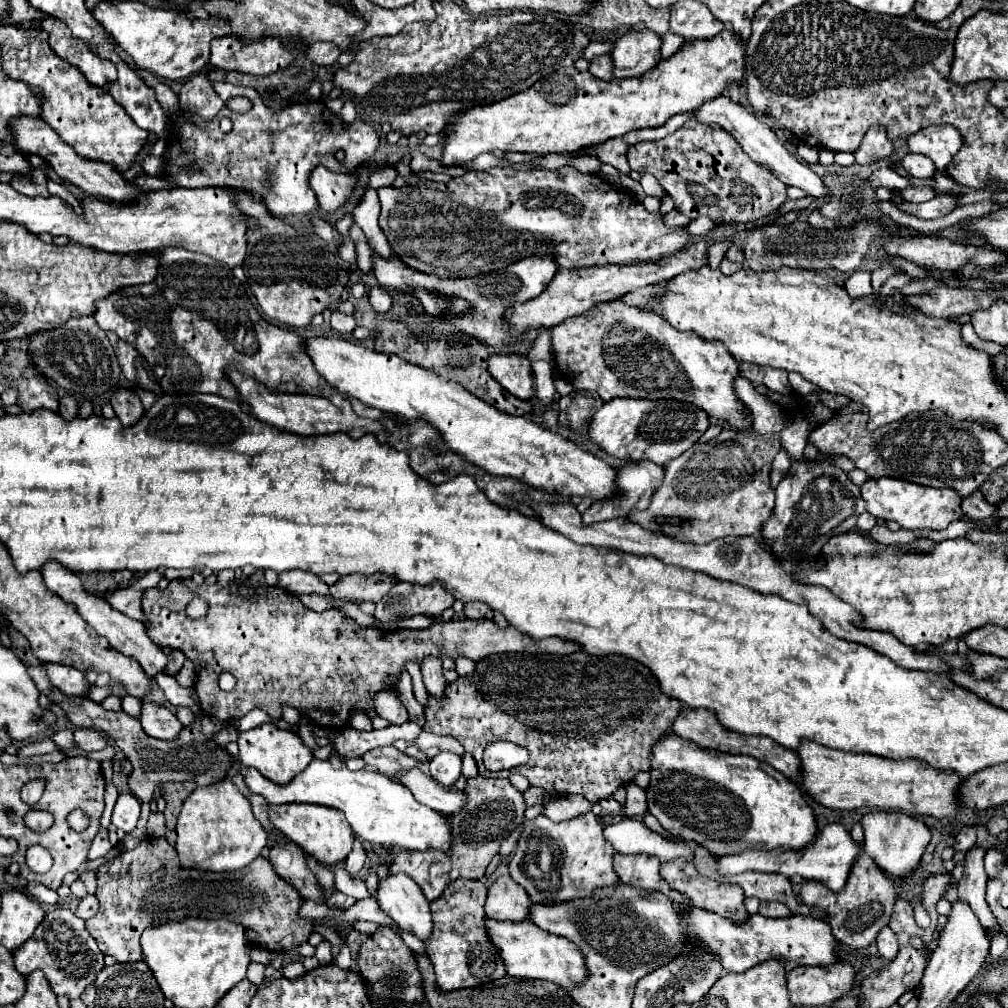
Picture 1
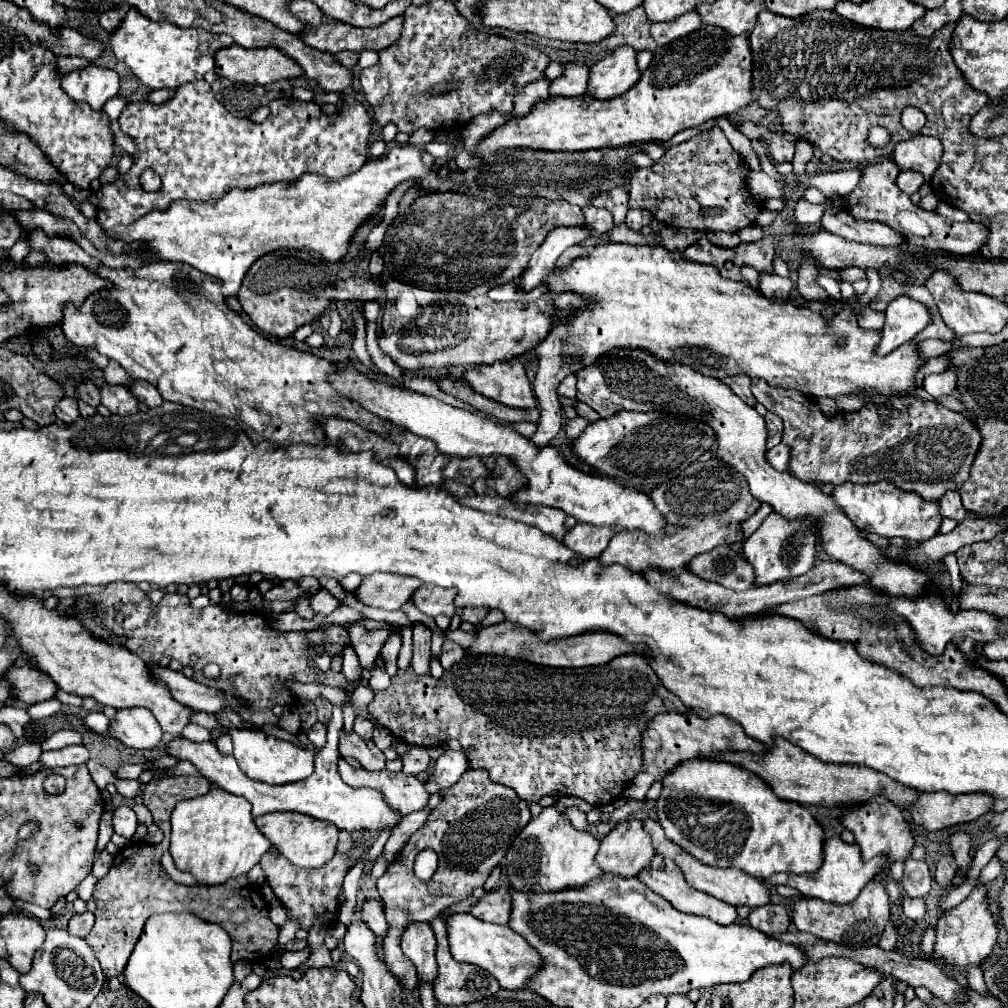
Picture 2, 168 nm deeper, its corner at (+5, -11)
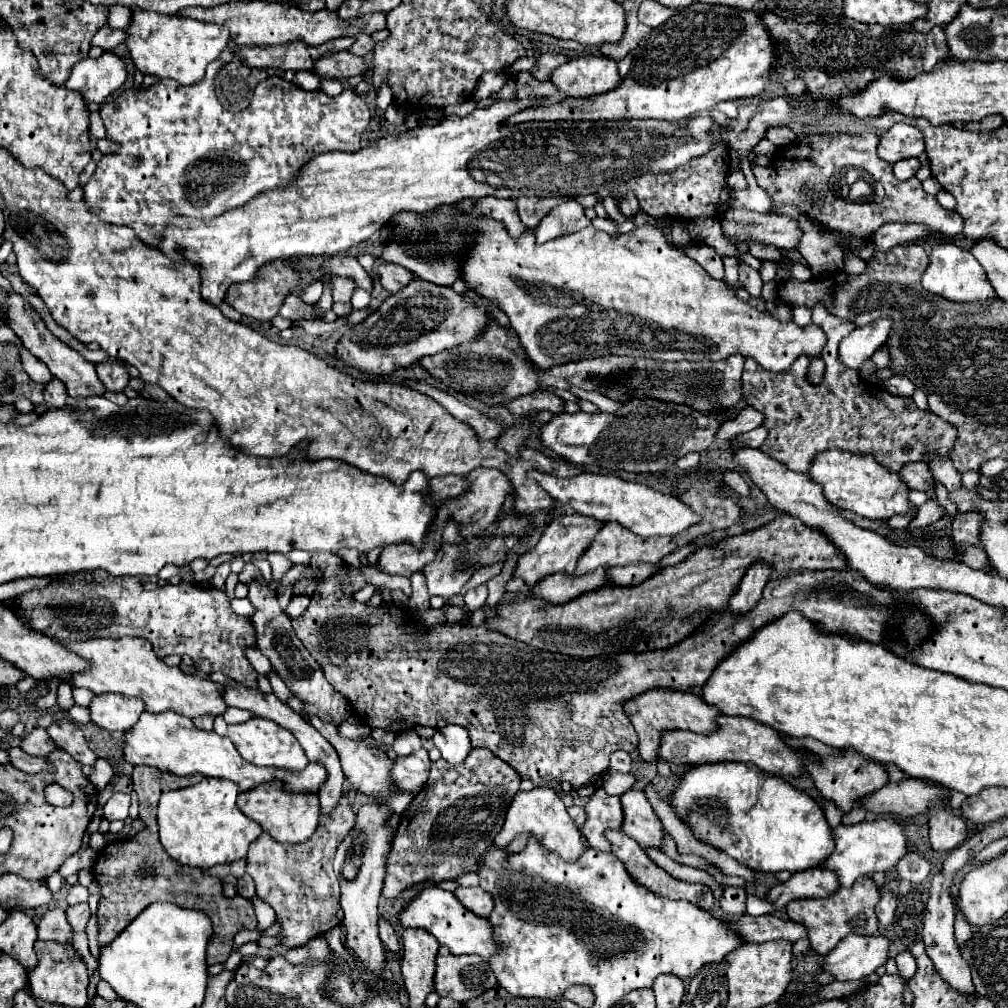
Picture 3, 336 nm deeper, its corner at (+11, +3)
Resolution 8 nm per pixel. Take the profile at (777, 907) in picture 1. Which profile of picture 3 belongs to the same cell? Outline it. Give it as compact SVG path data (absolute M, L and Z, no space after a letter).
M820 866L812 870L802 870L790 876L790 880L776 884L766 900L770 900L778 910L784 908L790 900L800 900L800 898L828 898L836 894L840 888L840 882L836 878L836 872Z

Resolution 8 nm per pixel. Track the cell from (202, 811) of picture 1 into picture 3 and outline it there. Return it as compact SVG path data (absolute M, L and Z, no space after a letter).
M204 778L196 786L162 794L158 802L158 826L164 850L176 862L190 868L212 868L246 858L250 844L262 834L262 828L238 810L236 796L238 786L234 782L216 778Z

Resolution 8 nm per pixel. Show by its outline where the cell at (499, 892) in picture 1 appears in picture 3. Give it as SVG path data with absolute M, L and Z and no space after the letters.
M458 886L454 896L476 916L486 918L492 912L492 896L488 896L482 888L462 888Z

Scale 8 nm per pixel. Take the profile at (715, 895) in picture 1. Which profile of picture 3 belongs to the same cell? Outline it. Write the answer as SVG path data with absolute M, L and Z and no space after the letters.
M606 830L604 834L608 838L608 842L612 844L612 854L626 866L628 874L634 878L636 884L648 888L650 892L658 894L660 898L670 898L670 900L686 900L686 902L692 902L694 906L702 908L702 910L710 910L712 904L714 904L714 896L712 892L708 890L708 886L704 884L690 884L690 882L680 882L676 878L672 878L666 870L662 870L658 864L654 864L646 854L644 850L640 848L640 844L636 844L636 840L632 840L630 836L626 836L622 830Z

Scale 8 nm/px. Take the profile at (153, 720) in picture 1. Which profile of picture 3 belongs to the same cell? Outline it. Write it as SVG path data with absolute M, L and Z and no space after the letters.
M120 694L94 696L90 706L90 720L108 732L124 732L132 728L140 714L144 712L144 702L140 698L124 698Z

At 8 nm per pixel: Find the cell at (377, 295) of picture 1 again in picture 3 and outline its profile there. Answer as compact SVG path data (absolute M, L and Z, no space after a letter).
M342 256L328 258L324 260L324 264L320 266L320 274L334 274L342 277L352 278L356 282L356 286L364 288L366 292L372 292L372 278L370 274L360 266L355 257Z

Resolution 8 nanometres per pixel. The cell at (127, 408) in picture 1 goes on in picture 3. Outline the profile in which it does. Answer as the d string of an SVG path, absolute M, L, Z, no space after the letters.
M120 358L104 360L104 362L96 364L96 370L98 370L98 376L104 382L106 390L122 392L128 386L128 380L130 380L128 368L126 368L126 364Z

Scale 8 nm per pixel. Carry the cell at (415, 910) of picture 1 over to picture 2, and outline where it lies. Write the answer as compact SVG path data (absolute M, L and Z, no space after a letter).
M410 922L402 934L402 952L414 962L420 982L432 982L436 978L436 938L426 922Z

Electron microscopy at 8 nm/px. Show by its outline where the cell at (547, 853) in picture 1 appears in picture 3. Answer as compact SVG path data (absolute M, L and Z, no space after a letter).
M536 786L530 792L516 792L516 798L512 798L512 802L506 810L504 826L502 826L500 834L496 834L494 844L508 846L520 832L530 832L532 836L540 838L542 846L558 852L558 856L564 858L566 862L574 862L584 852L584 842L582 842L582 834L580 834L578 826L568 816L566 806L560 800L560 796L556 794L556 790L552 790L548 786Z

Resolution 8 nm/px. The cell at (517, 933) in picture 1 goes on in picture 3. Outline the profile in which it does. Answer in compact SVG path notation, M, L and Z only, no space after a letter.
M424 886L424 890L402 908L398 920L402 928L420 928L430 932L440 944L448 946L452 954L478 954L488 960L496 950L496 944L492 940L492 926L486 922L486 918L478 918L466 910L452 892L440 890L436 886Z

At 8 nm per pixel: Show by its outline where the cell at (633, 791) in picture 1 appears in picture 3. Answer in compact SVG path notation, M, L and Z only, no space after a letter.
M652 688L646 690L644 694L638 694L636 698L624 702L624 712L634 724L638 736L640 736L640 756L644 762L658 760L658 742L660 742L660 732L662 730L690 730L690 732L700 732L708 734L716 730L716 718L718 718L718 708L706 704L702 698L698 698L692 692L682 692L682 690L668 690L668 688Z

